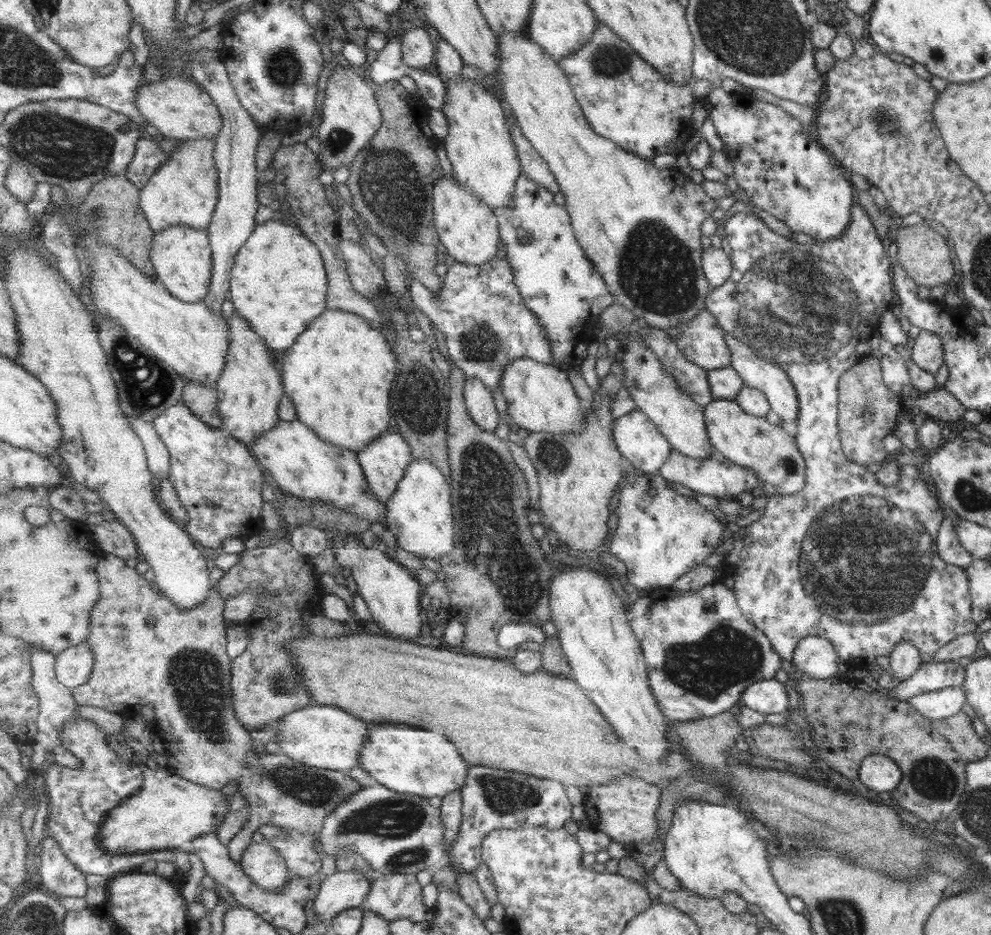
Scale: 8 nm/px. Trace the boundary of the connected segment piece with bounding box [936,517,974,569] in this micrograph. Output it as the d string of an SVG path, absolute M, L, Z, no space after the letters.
M943 517L936 540L938 556L944 562L966 569L973 561L973 556L960 544L952 519Z

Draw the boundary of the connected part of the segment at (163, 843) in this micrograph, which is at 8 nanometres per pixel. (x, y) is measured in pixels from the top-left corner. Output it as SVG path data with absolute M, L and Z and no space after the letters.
M140 764L145 771L145 785L140 792L124 801L114 809L104 821L101 828L101 845L114 854L134 854L151 851L165 851L174 848L189 848L195 838L208 833L218 832L224 824L226 814L230 812L230 801L224 797L224 790L216 790L201 783L192 782L183 776L175 776L168 768L154 769L152 766Z

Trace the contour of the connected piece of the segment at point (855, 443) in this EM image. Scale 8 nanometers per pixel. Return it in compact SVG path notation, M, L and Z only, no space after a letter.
M875 353L861 356L854 366L842 374L839 381L837 427L845 457L859 465L884 462L889 452L884 449L882 440L893 432L897 414L910 405L886 387L880 356Z

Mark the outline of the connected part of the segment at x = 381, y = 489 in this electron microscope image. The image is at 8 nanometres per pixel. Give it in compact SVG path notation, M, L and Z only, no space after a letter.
M393 429L360 452L360 459L368 474L371 490L379 500L388 503L416 458L409 439L401 431Z

